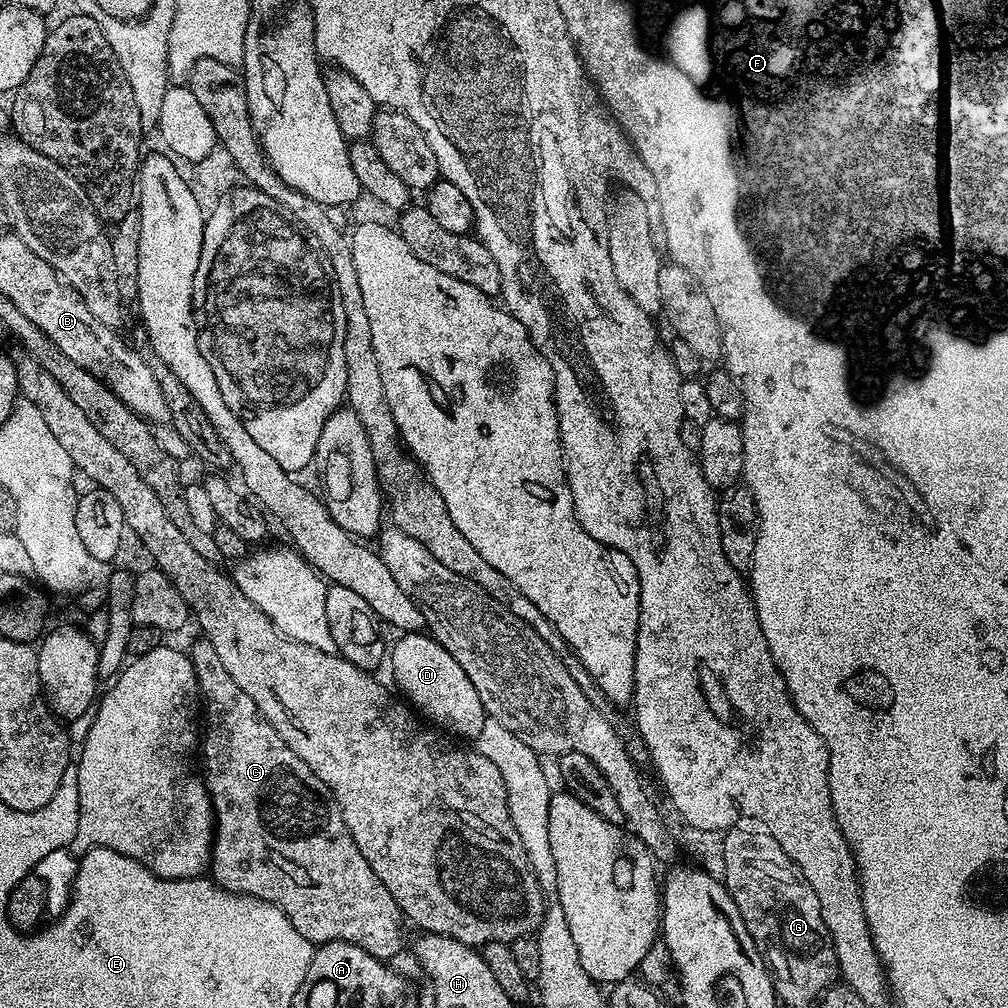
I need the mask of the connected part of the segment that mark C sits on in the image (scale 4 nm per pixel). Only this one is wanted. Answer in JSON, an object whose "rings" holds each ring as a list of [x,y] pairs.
{"rings":[[[200,638],[200,641],[193,648],[190,648],[190,655],[200,687],[202,712],[203,715],[204,712],[208,715],[208,721],[205,724],[203,721],[202,724],[202,756],[204,752],[202,779],[208,785],[208,795],[212,798],[212,811],[214,813],[211,879],[215,880],[221,888],[226,888],[230,892],[241,892],[244,896],[253,896],[278,906],[278,910],[282,910],[286,914],[286,918],[290,918],[294,930],[298,930],[298,934],[302,934],[302,938],[309,940],[313,946],[341,940],[342,942],[350,942],[354,946],[362,946],[362,950],[366,950],[366,954],[370,954],[374,958],[385,962],[392,961],[398,953],[405,951],[406,948],[406,940],[404,944],[406,917],[394,902],[390,890],[386,890],[386,886],[382,886],[382,878],[378,878],[378,874],[374,874],[370,862],[366,862],[366,858],[362,858],[362,850],[358,850],[358,842],[354,842],[354,838],[342,818],[342,810],[332,796],[332,791],[322,782],[322,778],[318,778],[318,774],[314,774],[314,770],[310,770],[310,766],[306,766],[306,762],[302,762],[302,758],[298,758],[298,754],[294,754],[294,750],[290,750],[290,746],[286,746],[286,742],[280,737],[278,730],[274,730],[274,726],[270,726],[270,722],[266,722],[266,718],[260,713],[258,706],[254,706],[250,694],[245,694],[234,682],[234,678],[230,678],[230,673],[222,667],[218,653],[215,652],[214,646],[210,646],[208,639]]]}

